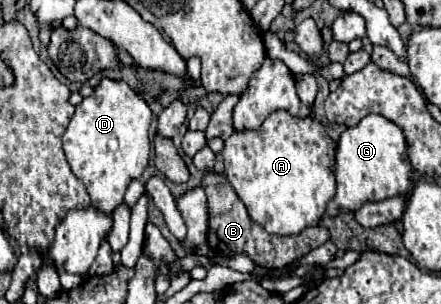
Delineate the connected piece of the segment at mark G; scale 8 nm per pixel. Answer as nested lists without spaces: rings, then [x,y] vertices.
[[[368,114],[358,126],[344,130],[336,148],[336,186],[336,196],[326,210],[328,216],[336,216],[338,210],[354,212],[364,202],[408,196],[412,190],[412,164],[402,128],[380,114]]]

